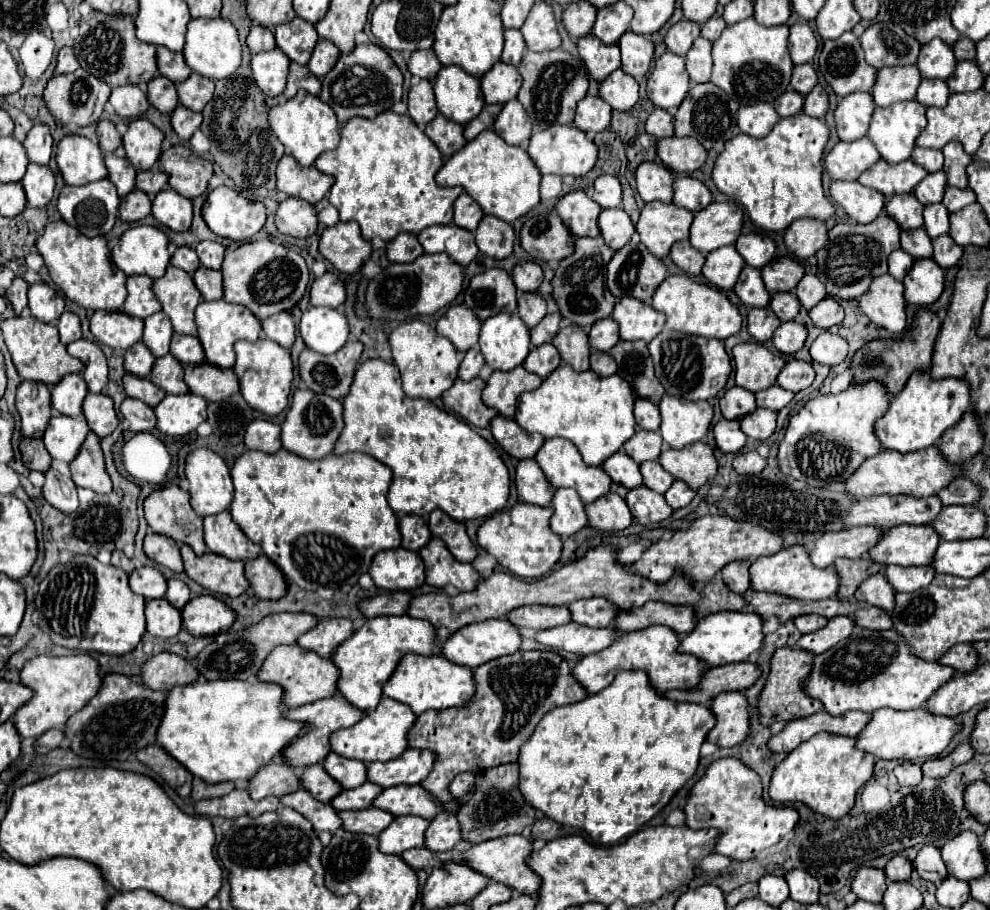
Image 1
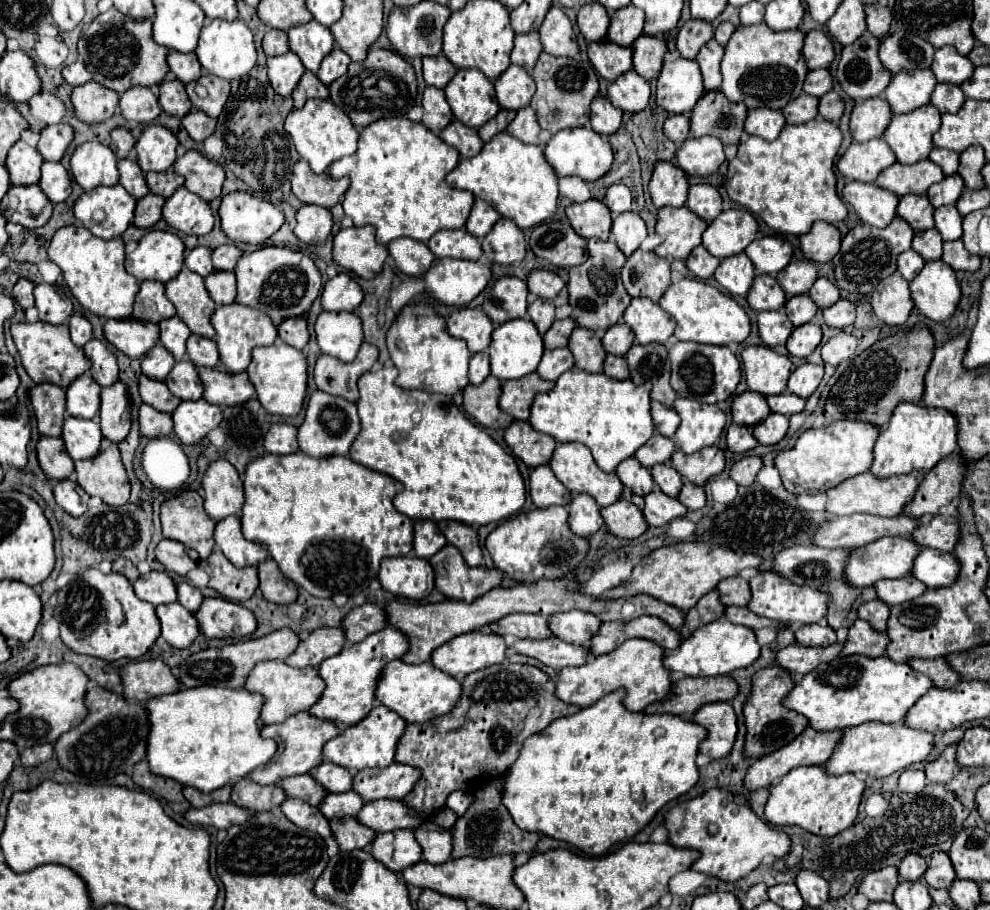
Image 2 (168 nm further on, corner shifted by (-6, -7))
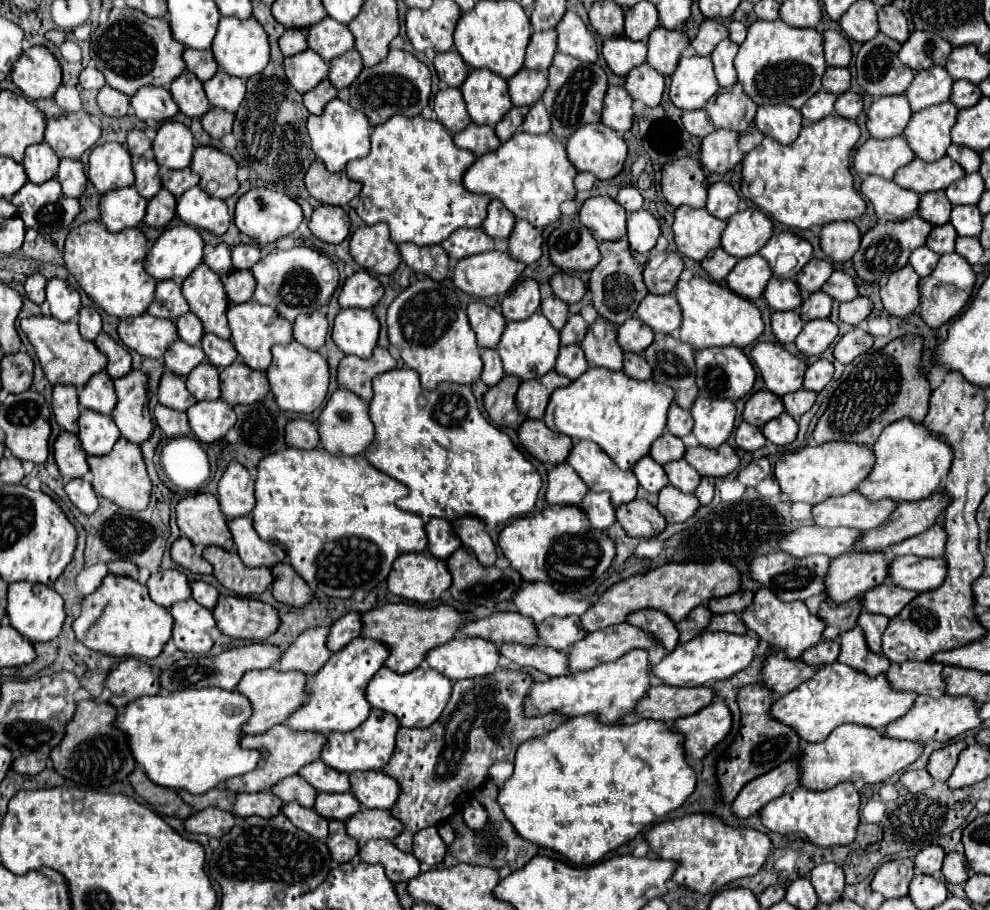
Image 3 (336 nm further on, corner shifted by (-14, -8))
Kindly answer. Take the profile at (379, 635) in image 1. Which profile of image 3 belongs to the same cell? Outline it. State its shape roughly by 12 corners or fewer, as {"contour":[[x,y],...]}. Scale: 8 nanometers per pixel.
{"contour":[[353,639],[307,679],[295,731],[351,731],[387,649]]}

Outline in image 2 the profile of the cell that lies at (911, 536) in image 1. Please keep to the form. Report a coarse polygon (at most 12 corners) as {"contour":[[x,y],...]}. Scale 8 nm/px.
{"contour":[[879,538],[845,566],[851,586],[911,574],[921,546]]}

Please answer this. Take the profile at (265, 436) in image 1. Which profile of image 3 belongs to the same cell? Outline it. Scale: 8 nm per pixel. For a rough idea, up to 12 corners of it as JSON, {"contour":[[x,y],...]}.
{"contour":[[293,419],[285,427],[289,447],[319,447],[317,425]]}

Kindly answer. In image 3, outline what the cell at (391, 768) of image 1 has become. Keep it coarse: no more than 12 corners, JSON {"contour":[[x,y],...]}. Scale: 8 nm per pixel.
{"contour":[[353,771],[351,793],[367,809],[391,809],[395,783],[379,771]]}

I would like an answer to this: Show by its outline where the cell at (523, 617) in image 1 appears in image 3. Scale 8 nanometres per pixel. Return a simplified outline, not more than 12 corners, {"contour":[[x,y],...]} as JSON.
{"contour":[[495,611],[465,623],[467,637],[535,645],[533,619]]}

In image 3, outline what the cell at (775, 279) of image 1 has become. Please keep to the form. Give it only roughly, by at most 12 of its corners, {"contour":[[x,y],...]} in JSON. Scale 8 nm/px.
{"contour":[[811,259],[795,281],[803,293],[819,291],[833,273],[825,259]]}

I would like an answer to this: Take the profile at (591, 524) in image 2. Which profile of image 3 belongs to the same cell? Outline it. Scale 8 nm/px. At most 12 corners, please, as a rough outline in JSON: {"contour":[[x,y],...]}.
{"contour":[[589,491],[581,503],[593,529],[607,531],[615,509],[607,493]]}

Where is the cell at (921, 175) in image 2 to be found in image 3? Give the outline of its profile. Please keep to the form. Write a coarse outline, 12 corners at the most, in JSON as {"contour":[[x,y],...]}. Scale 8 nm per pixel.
{"contour":[[951,157],[913,159],[893,181],[919,195],[965,175]]}

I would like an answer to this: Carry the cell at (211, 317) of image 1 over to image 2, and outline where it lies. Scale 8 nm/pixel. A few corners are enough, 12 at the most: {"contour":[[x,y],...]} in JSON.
{"contour":[[219,306],[211,316],[221,364],[241,372],[251,350],[271,346],[277,328],[267,314]]}

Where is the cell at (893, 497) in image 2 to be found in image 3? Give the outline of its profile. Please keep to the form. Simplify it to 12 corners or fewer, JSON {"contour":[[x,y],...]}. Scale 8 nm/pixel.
{"contour":[[841,495],[815,505],[819,527],[879,527],[891,503]]}

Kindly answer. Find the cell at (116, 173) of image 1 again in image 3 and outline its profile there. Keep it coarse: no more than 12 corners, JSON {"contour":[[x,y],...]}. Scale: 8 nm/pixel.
{"contour":[[151,155],[135,165],[135,187],[151,199],[161,191],[159,165]]}

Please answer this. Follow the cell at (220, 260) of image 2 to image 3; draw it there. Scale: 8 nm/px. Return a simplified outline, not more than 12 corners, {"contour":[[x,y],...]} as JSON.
{"contour":[[257,243],[233,247],[235,269],[251,269],[261,259]]}

